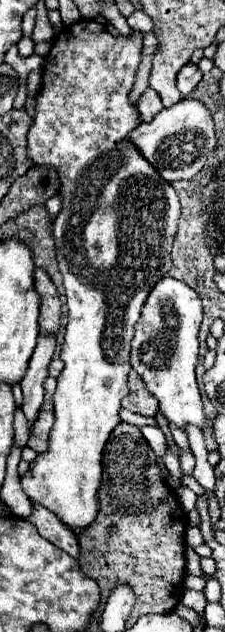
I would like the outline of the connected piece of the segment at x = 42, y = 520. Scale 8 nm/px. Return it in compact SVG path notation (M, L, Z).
M32 503L32 515L26 519L32 525L36 525L38 533L48 539L50 543L54 543L56 547L64 549L68 555L78 557L80 547L78 547L78 539L74 535L72 529L68 529L52 511L48 511L46 507L40 507L38 503Z

